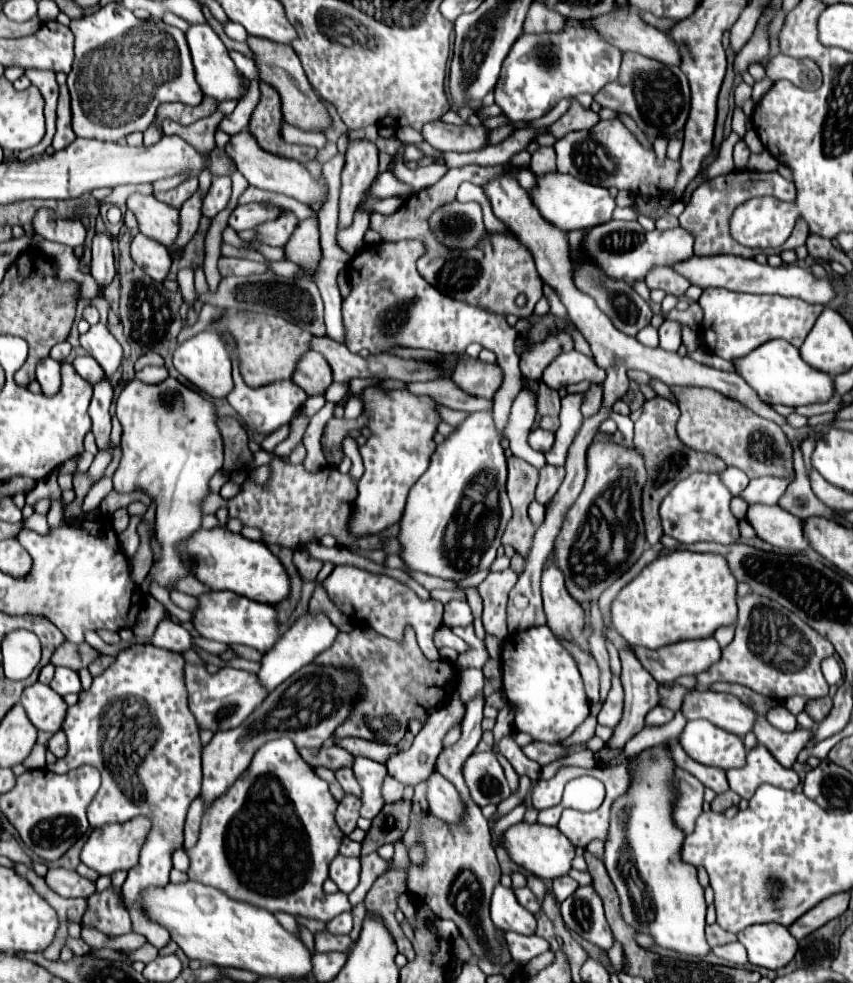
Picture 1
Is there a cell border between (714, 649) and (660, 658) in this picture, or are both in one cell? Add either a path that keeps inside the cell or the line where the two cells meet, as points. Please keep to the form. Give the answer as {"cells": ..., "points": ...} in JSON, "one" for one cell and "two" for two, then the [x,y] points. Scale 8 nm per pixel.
{"cells":"one","points":[[699,657],[680,668]]}

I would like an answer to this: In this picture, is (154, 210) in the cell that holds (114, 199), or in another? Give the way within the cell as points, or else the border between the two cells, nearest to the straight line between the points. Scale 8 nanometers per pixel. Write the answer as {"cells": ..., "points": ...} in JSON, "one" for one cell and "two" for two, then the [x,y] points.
{"cells":"two","points":[[123,208],[126,198],[129,197],[130,194],[136,192],[141,192],[147,195],[152,194]]}

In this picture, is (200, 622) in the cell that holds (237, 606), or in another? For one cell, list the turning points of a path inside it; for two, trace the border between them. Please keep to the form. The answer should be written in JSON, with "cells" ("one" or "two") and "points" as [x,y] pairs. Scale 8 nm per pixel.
{"cells":"one","points":[[230,616]]}

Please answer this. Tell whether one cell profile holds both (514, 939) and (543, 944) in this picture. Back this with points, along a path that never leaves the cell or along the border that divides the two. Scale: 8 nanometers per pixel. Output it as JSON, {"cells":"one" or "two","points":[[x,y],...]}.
{"cells":"one","points":[[529,942]]}

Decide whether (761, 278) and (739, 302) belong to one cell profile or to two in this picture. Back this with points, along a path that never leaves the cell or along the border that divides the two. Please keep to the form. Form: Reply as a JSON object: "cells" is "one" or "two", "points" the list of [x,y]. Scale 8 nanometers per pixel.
{"cells":"two","points":[[704,290],[708,288],[723,288],[739,293],[782,295],[783,297],[799,298],[810,304],[824,306]]}

